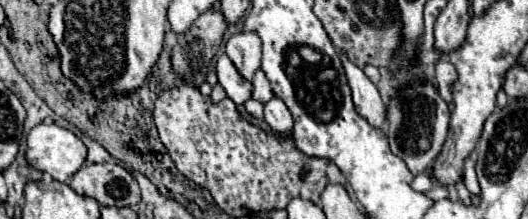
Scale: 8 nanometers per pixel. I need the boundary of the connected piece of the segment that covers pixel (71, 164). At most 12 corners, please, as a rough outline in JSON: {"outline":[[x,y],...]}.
{"outline":[[40,123],[26,159],[64,183],[86,161],[70,129]]}

